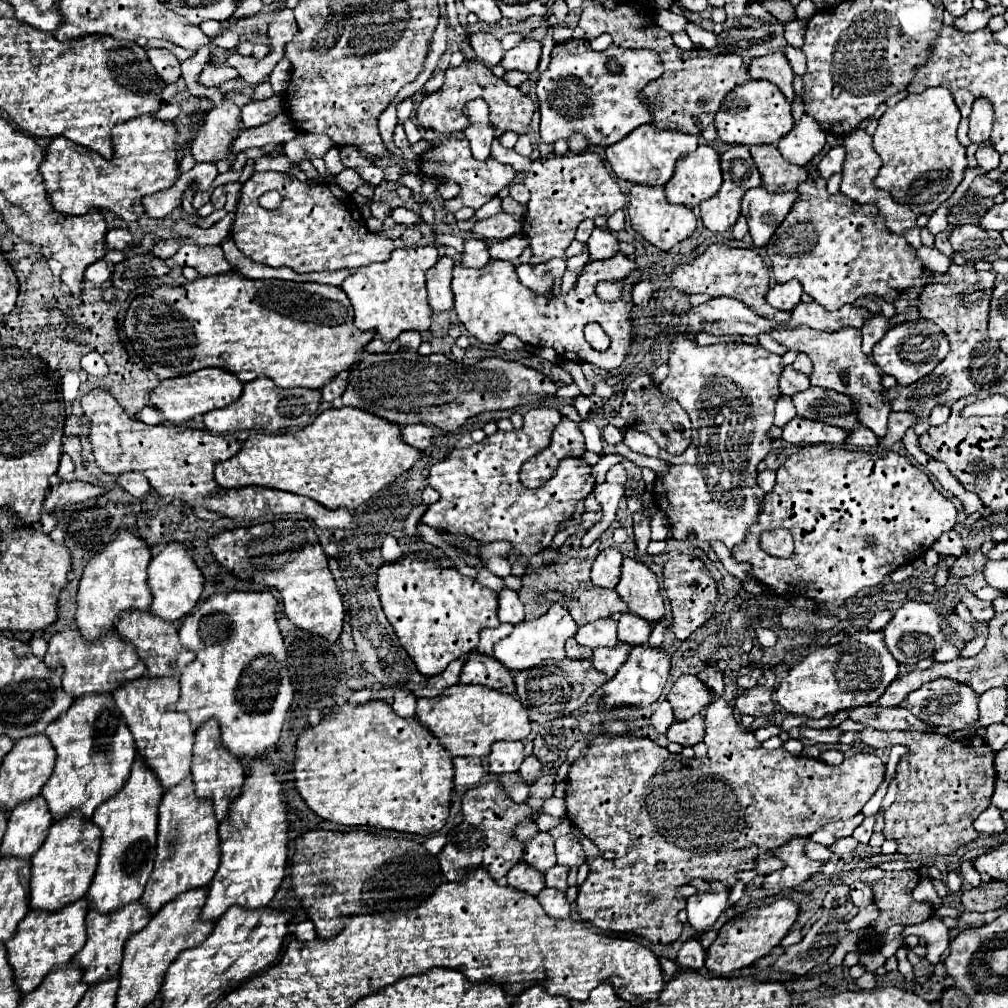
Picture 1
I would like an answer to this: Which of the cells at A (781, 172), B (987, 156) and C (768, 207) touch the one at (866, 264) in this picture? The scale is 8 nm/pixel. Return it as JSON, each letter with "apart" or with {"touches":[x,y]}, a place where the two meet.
{"A":{"touches":[800,183]},"B":"apart","C":{"touches":[783,219]}}

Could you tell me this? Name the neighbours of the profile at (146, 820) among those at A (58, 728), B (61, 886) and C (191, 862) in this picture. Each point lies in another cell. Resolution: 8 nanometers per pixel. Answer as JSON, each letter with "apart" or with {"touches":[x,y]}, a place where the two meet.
{"A":{"touches":[115,793]},"B":{"touches":[97,855]},"C":{"touches":[155,846]}}

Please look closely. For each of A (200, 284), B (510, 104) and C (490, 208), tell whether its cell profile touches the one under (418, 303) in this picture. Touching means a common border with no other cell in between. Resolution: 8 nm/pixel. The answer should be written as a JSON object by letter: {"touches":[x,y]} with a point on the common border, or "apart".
{"A":{"touches":[353,313]},"B":"apart","C":"apart"}

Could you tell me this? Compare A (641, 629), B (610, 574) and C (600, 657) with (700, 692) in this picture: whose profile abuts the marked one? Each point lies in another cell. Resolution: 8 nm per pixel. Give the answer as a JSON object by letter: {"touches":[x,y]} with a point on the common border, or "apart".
{"A":"apart","B":"apart","C":"apart"}

